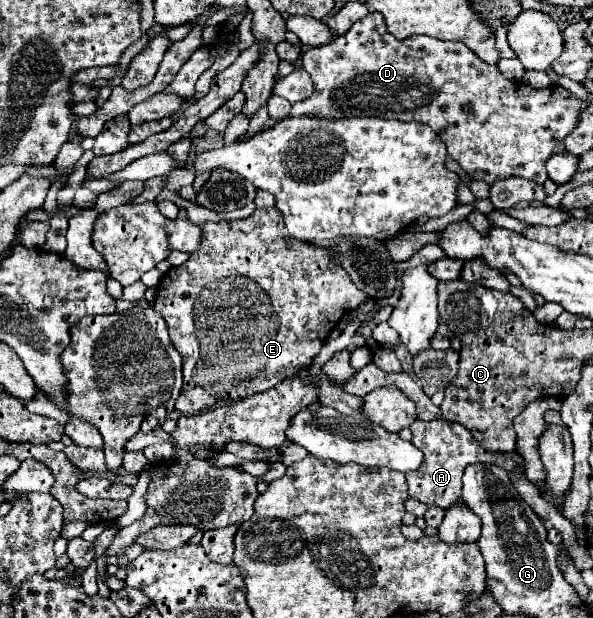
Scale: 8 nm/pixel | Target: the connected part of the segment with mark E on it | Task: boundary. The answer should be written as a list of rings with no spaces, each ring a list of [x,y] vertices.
[[[276,207],[256,209],[250,217],[242,219],[242,221],[220,221],[220,223],[208,221],[208,223],[202,225],[202,233],[204,233],[202,247],[198,251],[194,251],[188,257],[186,263],[178,265],[178,267],[172,267],[162,277],[162,281],[158,285],[158,291],[156,291],[156,299],[154,299],[154,311],[164,317],[166,325],[168,325],[168,331],[170,331],[170,339],[172,339],[176,351],[182,355],[182,361],[184,361],[184,385],[182,385],[182,393],[176,401],[176,413],[182,413],[182,415],[200,413],[204,409],[214,407],[214,403],[232,403],[232,401],[250,397],[254,393],[262,393],[262,391],[272,389],[282,379],[294,375],[300,367],[310,365],[312,359],[320,353],[320,349],[324,345],[324,339],[338,325],[338,321],[342,317],[346,317],[348,313],[352,313],[362,303],[370,301],[370,297],[354,285],[354,281],[342,269],[342,265],[336,263],[330,257],[328,247],[316,247],[312,243],[298,241],[298,239],[286,235],[286,227],[282,223],[282,213]]]

